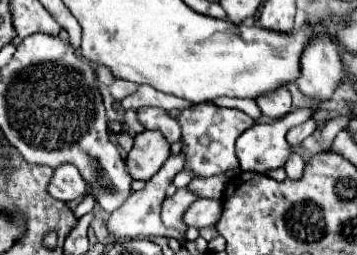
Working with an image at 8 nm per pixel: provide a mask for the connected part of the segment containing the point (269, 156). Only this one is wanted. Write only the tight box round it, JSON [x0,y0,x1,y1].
[237,111,295,171]

